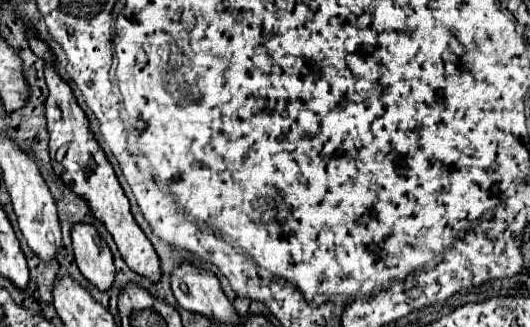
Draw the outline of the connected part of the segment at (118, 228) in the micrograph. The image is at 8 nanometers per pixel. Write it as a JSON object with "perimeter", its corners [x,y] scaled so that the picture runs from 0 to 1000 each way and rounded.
{"perimeter":[[[55,83],[55,131],[58,131],[58,150],[77,180],[89,187],[85,242],[89,242],[89,266],[92,266],[92,297],[85,309],[85,333],[89,333],[89,394],[92,394],[92,419],[96,419],[92,425],[92,474],[96,474],[100,529],[111,535],[115,554],[138,590],[145,590],[149,602],[157,602],[164,615],[164,633],[172,639],[175,664],[183,676],[191,676],[198,688],[198,700],[209,713],[209,725],[217,731],[221,761],[225,761],[232,798],[240,804],[240,817],[247,829],[255,829],[258,841],[281,853],[285,865],[296,865],[304,853],[300,786],[296,786],[285,737],[274,725],[274,713],[262,700],[258,676],[251,670],[247,639],[243,639],[243,609],[236,602],[236,590],[217,541],[217,523],[213,523],[209,498],[202,492],[194,456],[175,425],[157,333],[145,321],[134,266],[104,223],[100,168],[92,162],[92,150],[81,125],[62,113],[58,83]]]}

